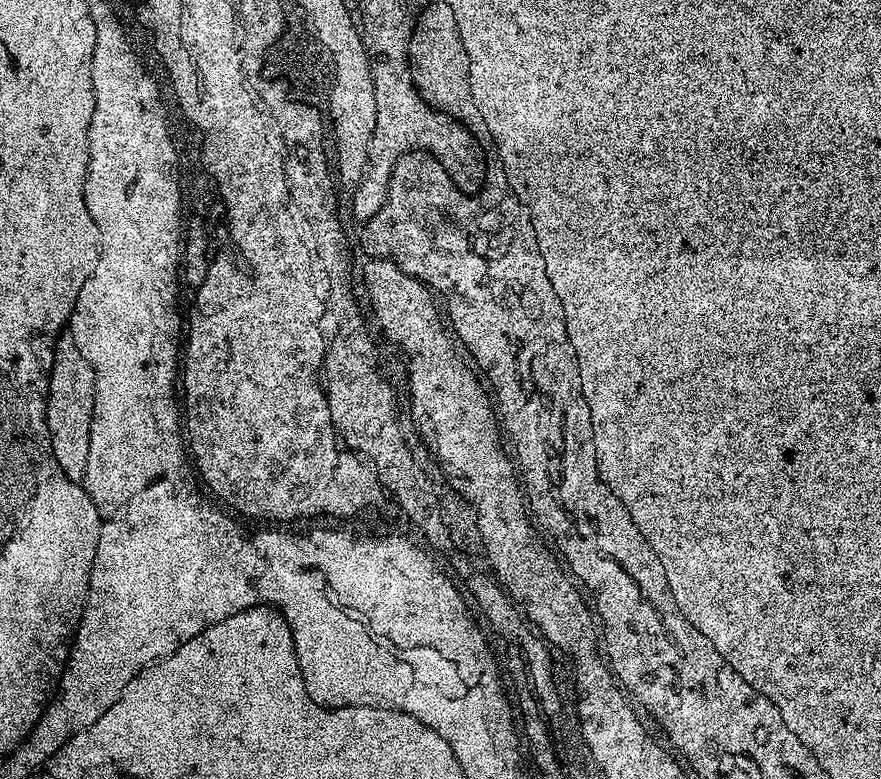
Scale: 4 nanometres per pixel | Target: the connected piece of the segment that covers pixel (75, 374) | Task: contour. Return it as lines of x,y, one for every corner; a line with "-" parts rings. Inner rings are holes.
70,334
61,335
56,361
48,381
48,433
52,453
66,478
80,482
86,474
86,458
90,454
90,422
94,410
94,370

